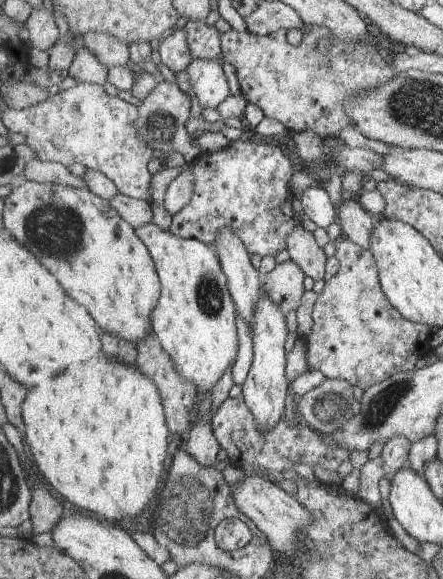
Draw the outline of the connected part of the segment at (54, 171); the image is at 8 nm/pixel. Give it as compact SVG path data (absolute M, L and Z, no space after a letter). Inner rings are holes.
M39 157L25 167L24 175L35 182L56 182L77 188L88 188L82 177L68 171L67 165L60 162L44 161Z

